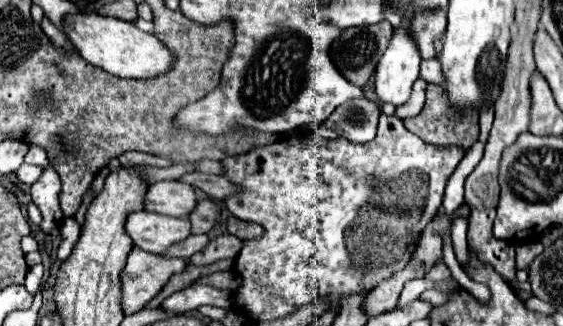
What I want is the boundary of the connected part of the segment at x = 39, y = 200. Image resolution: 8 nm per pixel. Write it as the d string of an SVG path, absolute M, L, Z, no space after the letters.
M48 165L44 169L42 177L30 189L34 205L42 211L42 225L40 225L40 229L44 233L50 233L63 220L63 213L59 203L60 191L61 181L58 179L56 169L52 165Z

